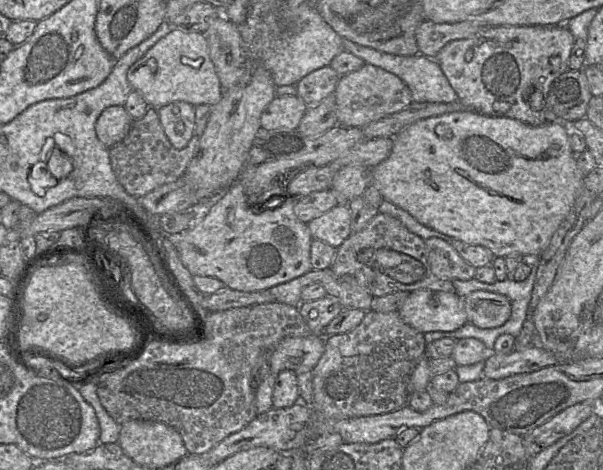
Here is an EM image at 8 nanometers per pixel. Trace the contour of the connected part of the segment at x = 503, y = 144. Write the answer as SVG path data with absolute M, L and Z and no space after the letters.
M458 111L419 120L396 134L389 156L370 169L370 183L379 190L384 200L404 209L428 228L470 245L483 246L490 250L494 257L520 256L531 260L537 259L545 251L576 200L585 177L576 159L577 156L571 149L570 129L567 125L547 123L530 126L506 117L490 117L476 111Z

